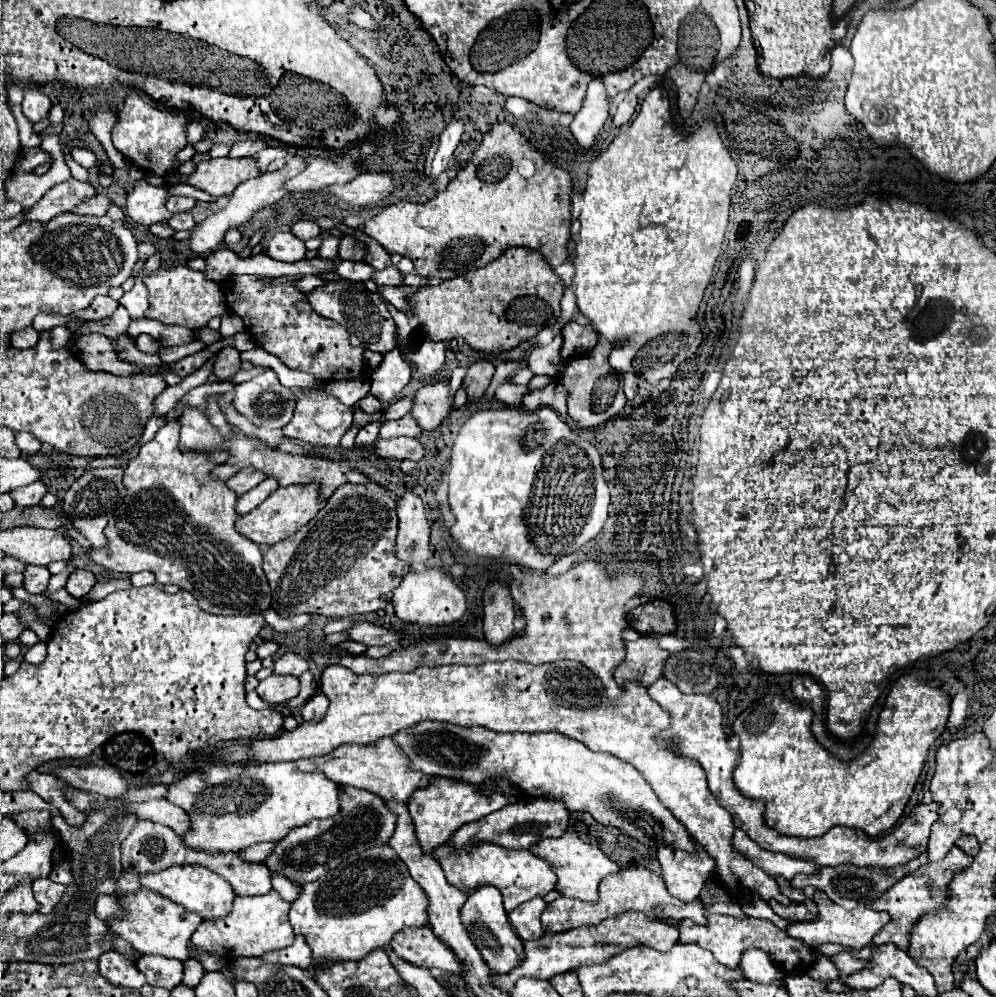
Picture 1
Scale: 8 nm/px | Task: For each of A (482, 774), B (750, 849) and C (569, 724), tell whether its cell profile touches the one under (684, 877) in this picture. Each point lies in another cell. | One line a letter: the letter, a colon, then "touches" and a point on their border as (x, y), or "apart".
A: touches (678, 848)
B: apart
C: touches (709, 855)

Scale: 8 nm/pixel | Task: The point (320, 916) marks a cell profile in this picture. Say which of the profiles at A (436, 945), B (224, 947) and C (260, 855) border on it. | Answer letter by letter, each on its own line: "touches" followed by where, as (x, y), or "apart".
A: touches (406, 927)
B: touches (289, 920)
C: apart

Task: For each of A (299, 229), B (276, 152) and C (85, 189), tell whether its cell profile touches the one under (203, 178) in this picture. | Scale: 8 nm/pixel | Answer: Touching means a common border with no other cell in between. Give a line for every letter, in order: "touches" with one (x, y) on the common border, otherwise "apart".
A: apart
B: touches (257, 164)
C: apart

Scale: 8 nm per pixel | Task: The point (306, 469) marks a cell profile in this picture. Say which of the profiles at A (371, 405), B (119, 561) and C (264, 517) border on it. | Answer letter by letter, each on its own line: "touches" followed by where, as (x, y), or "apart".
A: apart
B: touches (228, 450)
C: touches (306, 483)

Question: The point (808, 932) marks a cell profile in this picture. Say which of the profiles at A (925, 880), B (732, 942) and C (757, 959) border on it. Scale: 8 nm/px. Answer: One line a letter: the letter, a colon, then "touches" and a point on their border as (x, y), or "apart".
A: touches (884, 925)
B: touches (799, 939)
C: apart

